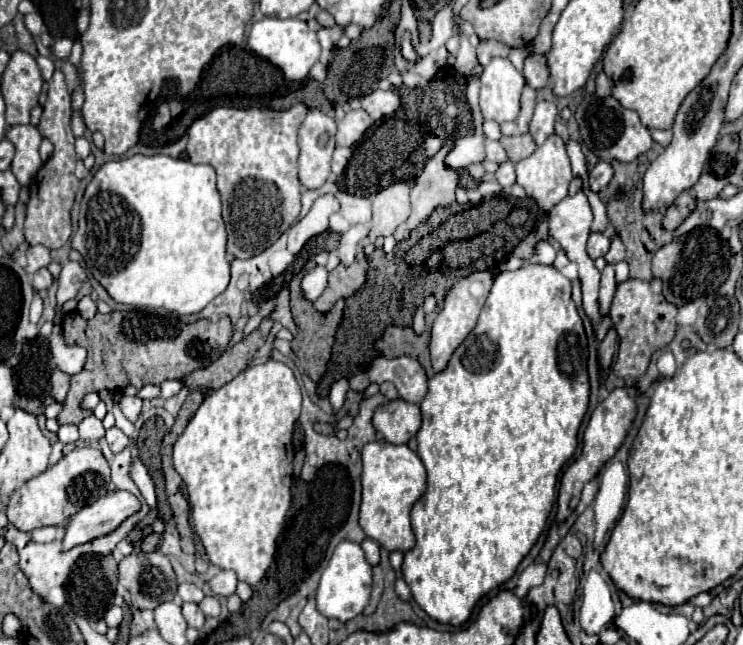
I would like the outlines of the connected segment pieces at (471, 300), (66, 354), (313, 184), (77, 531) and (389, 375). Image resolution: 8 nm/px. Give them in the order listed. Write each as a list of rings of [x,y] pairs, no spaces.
[[[490,270],[484,272],[474,272],[468,278],[462,278],[448,294],[446,294],[446,302],[444,308],[438,312],[434,326],[432,326],[432,340],[430,340],[430,356],[432,356],[432,366],[434,372],[442,372],[450,360],[450,356],[454,354],[454,350],[466,340],[466,336],[474,330],[478,314],[486,302],[486,296],[490,294],[494,282],[494,274]]]
[[[56,324],[52,330],[50,340],[50,350],[54,356],[54,364],[66,372],[66,374],[78,374],[84,368],[86,362],[86,348],[80,346],[68,346],[62,336],[62,328]]]
[[[310,108],[306,120],[298,130],[300,182],[310,190],[320,188],[330,176],[330,158],[336,148],[334,134],[334,118],[326,116],[318,108]]]
[[[114,490],[102,496],[92,506],[86,506],[68,518],[64,526],[66,534],[62,540],[62,550],[72,550],[74,546],[112,534],[126,518],[134,516],[140,506],[140,500],[126,490]]]
[[[410,356],[398,358],[376,358],[370,368],[370,382],[382,384],[392,382],[398,388],[398,394],[406,402],[422,402],[428,392],[428,376],[422,364]]]

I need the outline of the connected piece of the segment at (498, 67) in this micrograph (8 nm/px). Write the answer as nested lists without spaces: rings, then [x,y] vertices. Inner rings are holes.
[[[494,58],[480,78],[480,110],[486,120],[506,122],[520,114],[520,96],[526,80],[508,58]]]

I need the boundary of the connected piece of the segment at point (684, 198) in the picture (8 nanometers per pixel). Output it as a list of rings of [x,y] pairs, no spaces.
[[[684,190],[684,194],[680,194],[680,198],[676,198],[676,202],[666,210],[662,226],[666,230],[676,230],[690,216],[694,208],[696,208],[696,200],[690,196],[688,190]]]

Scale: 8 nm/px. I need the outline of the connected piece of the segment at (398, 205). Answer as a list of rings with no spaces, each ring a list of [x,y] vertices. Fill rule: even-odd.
[[[396,182],[372,196],[372,240],[390,236],[410,216],[410,186]]]

